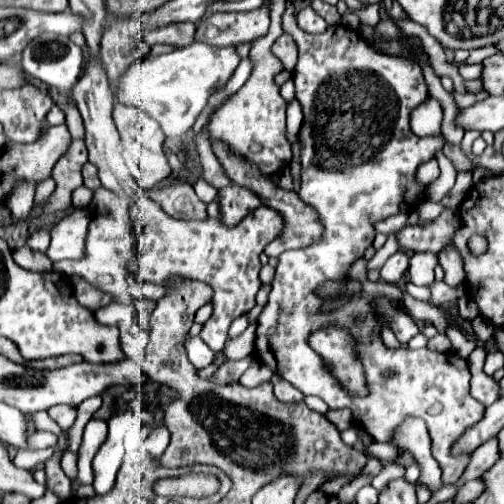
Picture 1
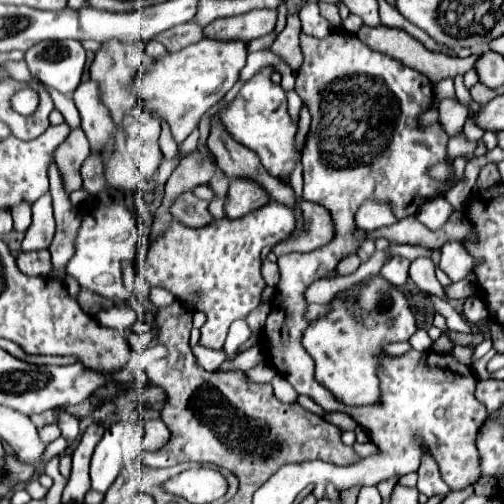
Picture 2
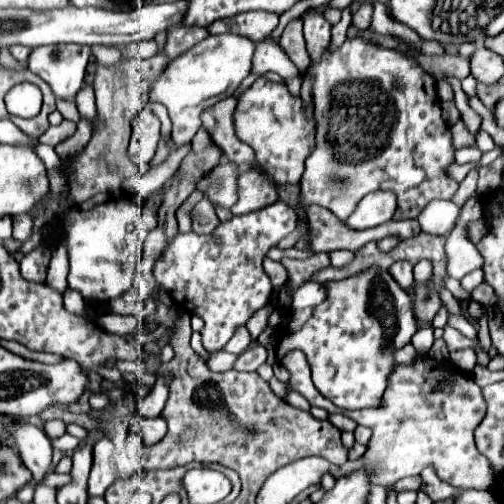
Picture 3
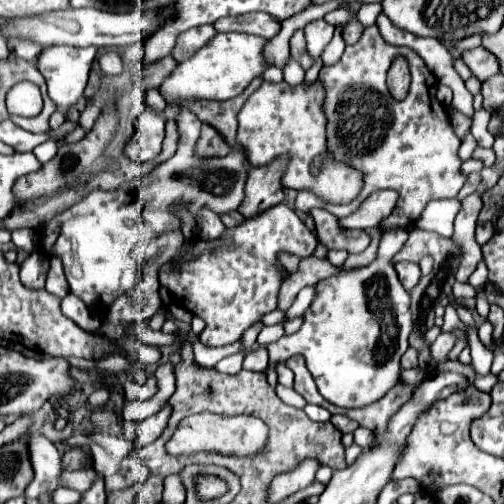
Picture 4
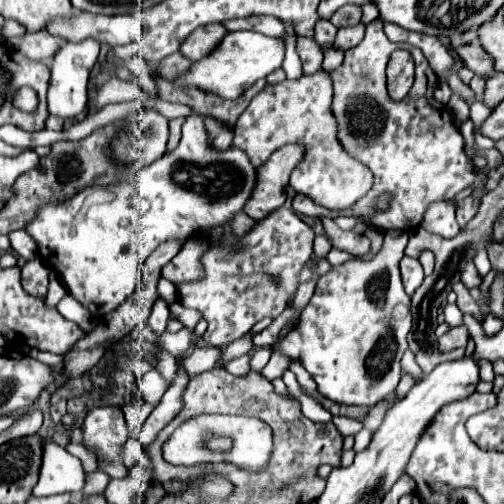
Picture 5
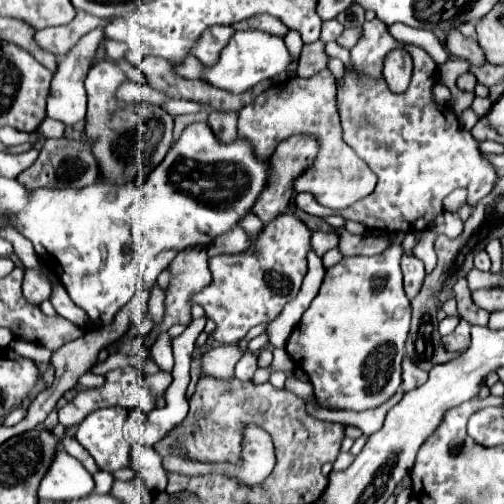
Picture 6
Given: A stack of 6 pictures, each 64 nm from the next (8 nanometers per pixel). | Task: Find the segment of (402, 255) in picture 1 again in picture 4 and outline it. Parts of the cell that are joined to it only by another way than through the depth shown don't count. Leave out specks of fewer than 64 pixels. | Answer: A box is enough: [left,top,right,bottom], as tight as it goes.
[394,262,420,292]

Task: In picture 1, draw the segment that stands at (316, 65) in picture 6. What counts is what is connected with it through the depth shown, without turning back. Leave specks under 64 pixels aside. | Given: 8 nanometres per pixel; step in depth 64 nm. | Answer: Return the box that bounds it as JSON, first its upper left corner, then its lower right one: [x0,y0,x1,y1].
[274,34,298,72]

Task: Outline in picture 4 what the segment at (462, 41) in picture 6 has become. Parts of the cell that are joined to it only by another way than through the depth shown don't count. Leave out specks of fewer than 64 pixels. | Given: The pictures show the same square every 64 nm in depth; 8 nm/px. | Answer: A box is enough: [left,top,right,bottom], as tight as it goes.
[462,50,500,82]

